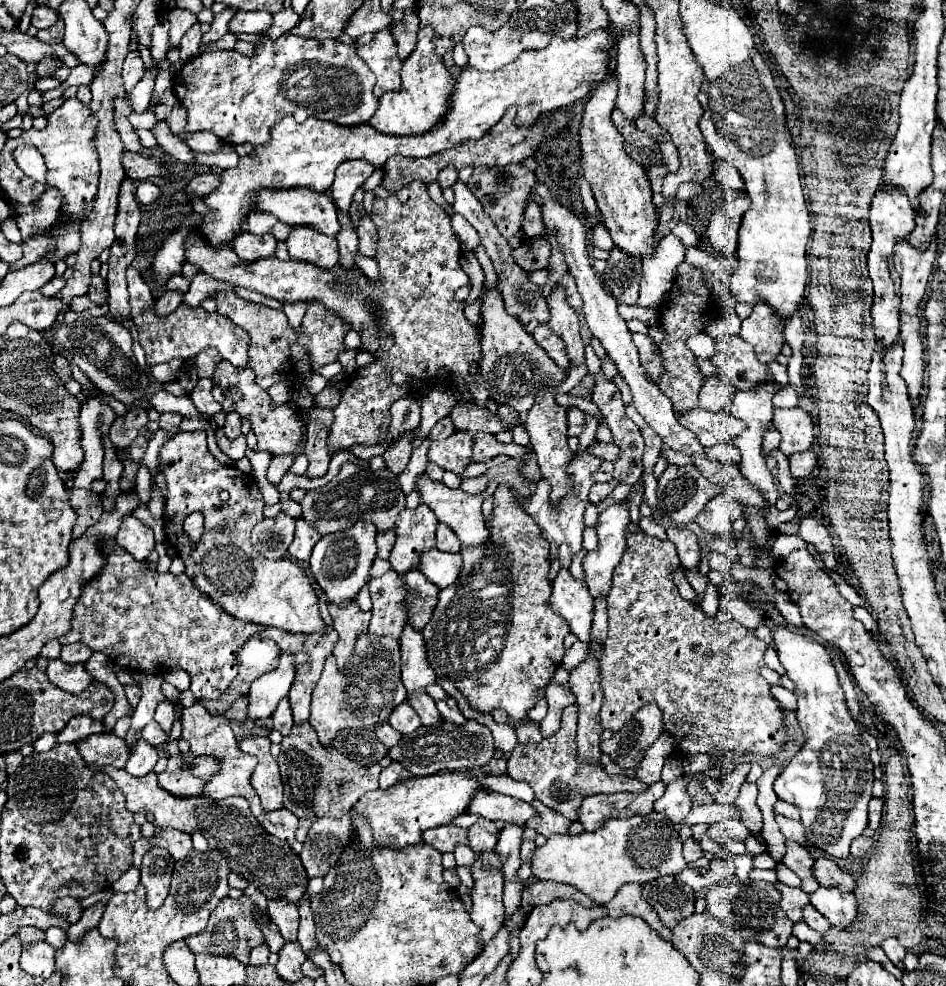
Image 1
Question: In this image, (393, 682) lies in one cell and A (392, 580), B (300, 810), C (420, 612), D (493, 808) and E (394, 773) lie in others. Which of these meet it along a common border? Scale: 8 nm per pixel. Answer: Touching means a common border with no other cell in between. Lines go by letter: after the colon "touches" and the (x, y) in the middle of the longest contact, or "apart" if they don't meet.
A: touches (383, 636)
B: touches (317, 736)
C: apart
D: apart
E: apart

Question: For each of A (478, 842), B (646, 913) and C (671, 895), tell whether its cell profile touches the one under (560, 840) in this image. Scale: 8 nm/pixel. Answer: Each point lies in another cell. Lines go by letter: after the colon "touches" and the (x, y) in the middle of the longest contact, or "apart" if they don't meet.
A: apart
B: touches (620, 887)
C: touches (658, 877)

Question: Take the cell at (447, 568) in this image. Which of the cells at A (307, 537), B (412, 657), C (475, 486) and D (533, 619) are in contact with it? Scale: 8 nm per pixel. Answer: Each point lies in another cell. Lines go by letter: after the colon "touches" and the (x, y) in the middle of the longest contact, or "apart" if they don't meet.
A: apart
B: apart
C: apart
D: touches (458, 574)

